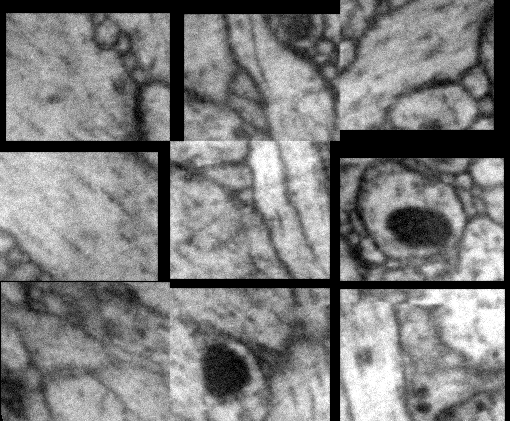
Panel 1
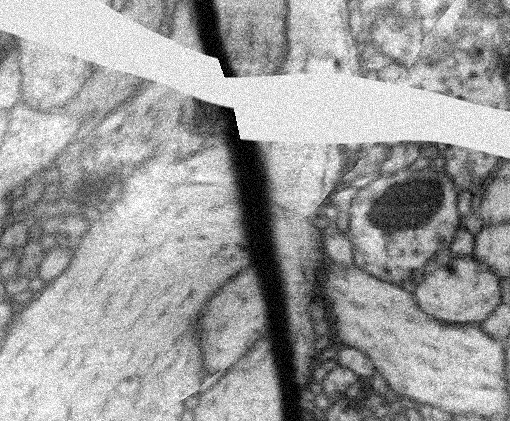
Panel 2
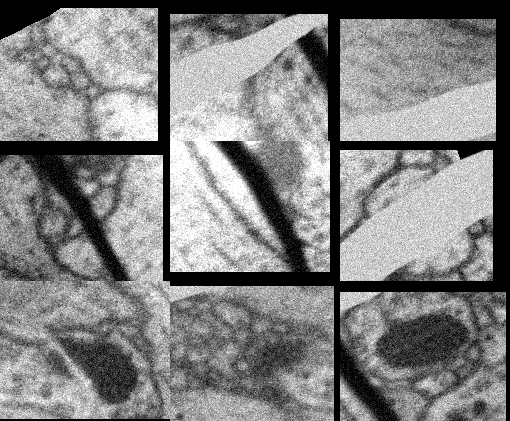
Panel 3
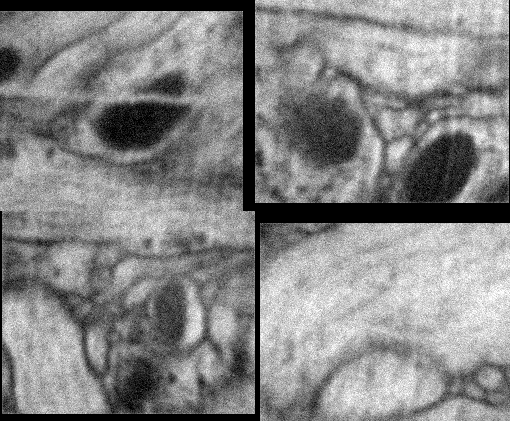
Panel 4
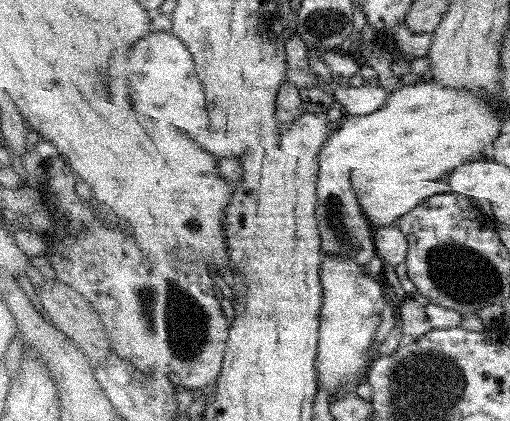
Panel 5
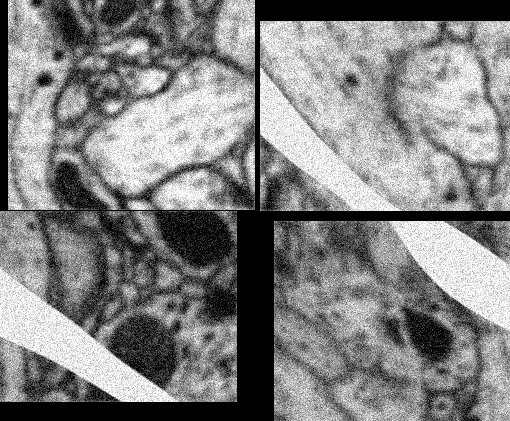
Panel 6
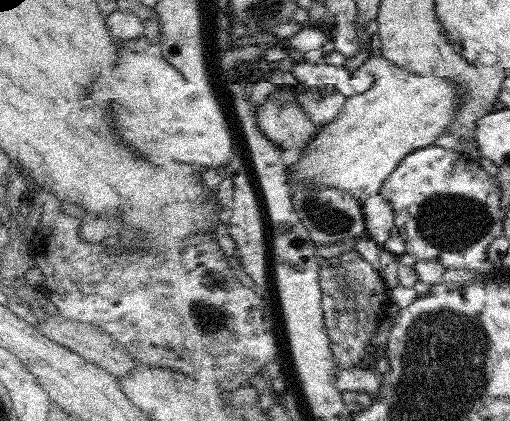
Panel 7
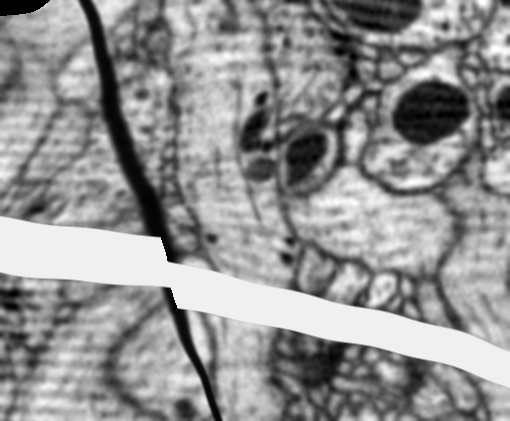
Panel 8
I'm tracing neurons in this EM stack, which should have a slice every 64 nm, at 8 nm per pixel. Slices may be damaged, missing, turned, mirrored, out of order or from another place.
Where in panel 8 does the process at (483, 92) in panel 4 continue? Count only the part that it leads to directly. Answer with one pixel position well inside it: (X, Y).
(356, 130)

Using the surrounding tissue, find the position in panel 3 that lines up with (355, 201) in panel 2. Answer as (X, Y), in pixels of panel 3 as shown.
(376, 372)

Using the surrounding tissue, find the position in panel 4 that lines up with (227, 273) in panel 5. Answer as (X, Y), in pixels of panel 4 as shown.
(187, 168)

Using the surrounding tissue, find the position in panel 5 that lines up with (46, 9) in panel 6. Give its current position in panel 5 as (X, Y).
(248, 7)

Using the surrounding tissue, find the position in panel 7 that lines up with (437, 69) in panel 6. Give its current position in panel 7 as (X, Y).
(137, 88)

